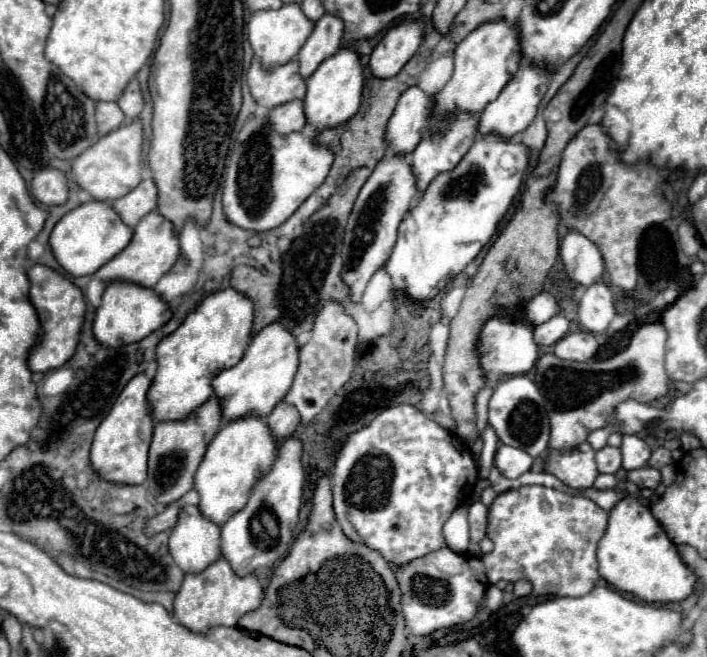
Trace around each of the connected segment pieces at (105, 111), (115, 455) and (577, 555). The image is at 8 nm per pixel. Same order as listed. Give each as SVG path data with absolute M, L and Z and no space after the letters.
M97 103L95 119L97 119L99 135L107 135L107 133L115 131L117 127L121 127L125 115L117 103Z
M145 373L135 375L125 385L113 409L95 431L95 439L91 445L91 465L107 481L133 485L133 483L145 483L147 479L147 453L155 427L151 417L151 403L147 399L151 383L153 383L151 377L147 377Z
M523 485L519 489L505 491L497 495L493 505L489 507L487 537L495 543L495 547L491 553L481 557L487 577L491 583L497 583L499 579L505 579L509 583L525 579L531 583L533 595L559 595L559 597L587 595L599 581L595 551L599 539L607 529L607 521L609 513L583 495L569 495L559 489L543 485Z

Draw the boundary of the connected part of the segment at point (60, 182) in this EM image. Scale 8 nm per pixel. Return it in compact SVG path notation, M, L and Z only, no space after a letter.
M45 167L35 173L31 181L31 193L37 201L45 205L61 205L67 201L67 177L55 167Z

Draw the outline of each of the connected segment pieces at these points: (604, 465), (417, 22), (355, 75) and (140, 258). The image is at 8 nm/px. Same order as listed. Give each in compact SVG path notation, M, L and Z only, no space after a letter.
M603 447L595 453L599 473L617 473L621 469L621 451L615 447Z
M407 19L385 33L371 53L369 67L375 77L387 79L401 71L401 67L417 53L425 31L425 19Z
M343 47L335 55L327 57L307 79L307 95L303 99L307 123L315 123L317 131L321 131L325 127L335 127L351 119L361 105L363 79L365 75L359 61L359 53L353 47Z
M151 211L149 215L145 215L133 231L135 235L131 243L117 257L105 263L95 275L107 283L115 279L123 279L143 287L155 287L159 277L169 273L179 259L179 233L175 233L175 227L171 225L171 221L167 221L165 217L159 217L157 211Z

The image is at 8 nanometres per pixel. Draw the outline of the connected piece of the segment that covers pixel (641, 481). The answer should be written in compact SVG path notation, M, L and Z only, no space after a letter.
M643 467L643 469L629 471L629 473L627 473L627 479L633 481L635 485L639 485L641 489L643 489L643 487L655 489L655 487L661 483L661 471L659 471L659 469L653 469L653 467Z

